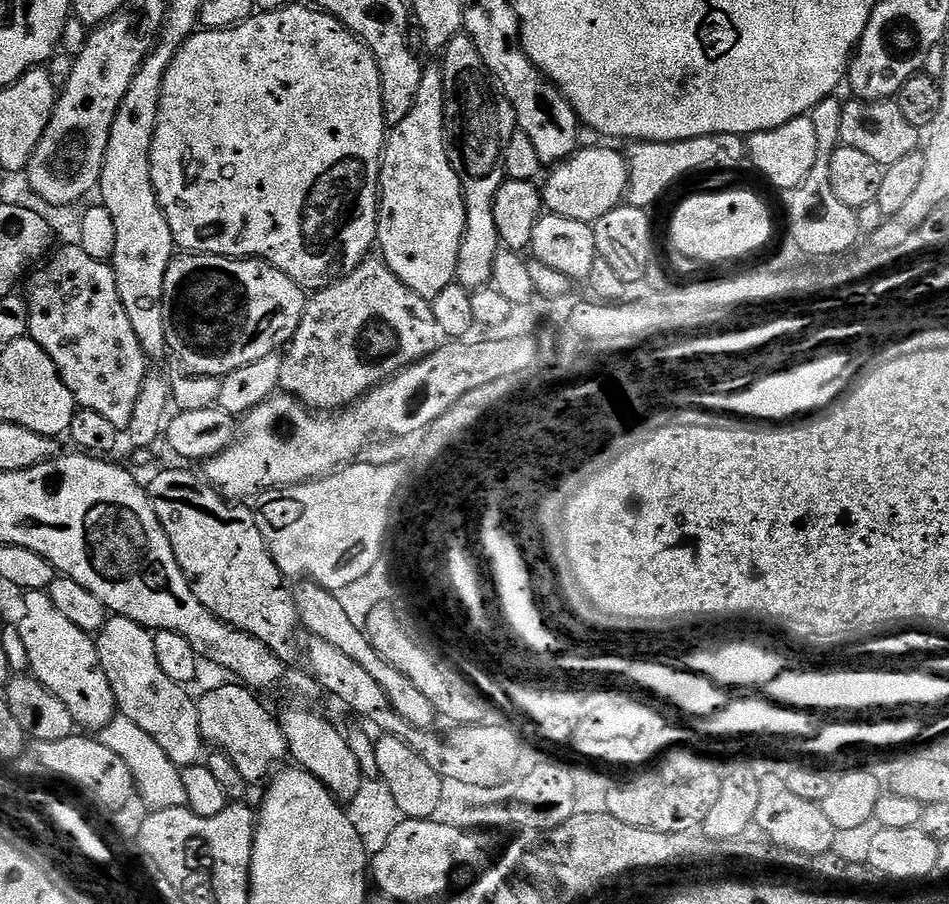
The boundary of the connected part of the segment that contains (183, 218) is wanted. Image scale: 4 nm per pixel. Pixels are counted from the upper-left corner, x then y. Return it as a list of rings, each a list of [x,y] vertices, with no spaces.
[[[288,3],[284,8],[274,8],[271,10],[260,10],[253,14],[249,20],[236,24],[233,28],[210,28],[207,30],[197,30],[188,37],[188,41],[181,46],[174,62],[166,70],[166,78],[162,82],[162,98],[158,106],[158,122],[154,130],[154,142],[152,143],[152,185],[156,191],[156,197],[160,203],[160,209],[164,211],[166,222],[172,231],[172,238],[177,249],[188,254],[199,254],[201,256],[231,256],[233,258],[259,258],[267,260],[282,274],[290,277],[295,284],[300,285],[305,290],[319,290],[329,288],[331,284],[341,280],[344,276],[349,276],[363,260],[369,259],[371,250],[376,244],[376,227],[380,217],[380,157],[384,154],[384,142],[386,139],[386,121],[384,118],[384,91],[380,81],[380,71],[376,56],[368,49],[359,38],[352,33],[349,28],[337,16],[332,16],[328,12],[321,12],[319,8]]]

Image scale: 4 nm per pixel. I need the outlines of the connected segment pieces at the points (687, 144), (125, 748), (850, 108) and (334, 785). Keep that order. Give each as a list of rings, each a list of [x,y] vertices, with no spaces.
[[[710,134],[690,138],[682,142],[646,142],[637,140],[626,148],[628,162],[627,203],[634,208],[651,209],[651,204],[660,200],[660,195],[675,180],[691,172],[732,172],[740,163],[745,163],[748,145],[745,137],[734,134]]]
[[[118,714],[102,729],[98,739],[110,746],[110,750],[114,750],[114,754],[118,754],[118,758],[122,758],[126,766],[130,766],[136,779],[139,799],[144,799],[145,809],[166,810],[185,807],[186,786],[182,786],[181,769],[177,768],[174,762],[170,762],[170,758],[166,758],[166,750],[162,750],[162,746],[158,746],[158,742],[150,738],[146,730],[130,722],[130,718]]]
[[[848,98],[844,104],[844,109],[840,112],[840,140],[843,146],[854,146],[854,150],[859,150],[861,154],[866,154],[874,158],[874,162],[881,164],[883,168],[890,167],[894,162],[906,158],[906,154],[917,151],[922,144],[921,129],[910,126],[909,120],[902,114],[902,106],[898,106],[895,99],[891,100],[858,100]]]
[[[300,708],[297,712],[288,712],[279,717],[282,730],[286,734],[291,759],[301,768],[305,768],[314,778],[318,778],[332,791],[332,795],[341,802],[350,802],[359,792],[366,779],[361,757],[356,757],[348,740],[327,720],[316,712],[307,712]]]

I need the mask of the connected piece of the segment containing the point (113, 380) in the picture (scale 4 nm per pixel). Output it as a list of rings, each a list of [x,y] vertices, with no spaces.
[[[76,242],[54,252],[26,280],[28,336],[50,354],[80,408],[94,410],[115,428],[126,430],[142,382],[150,375],[150,361],[122,306],[116,271],[109,261],[90,258]]]

